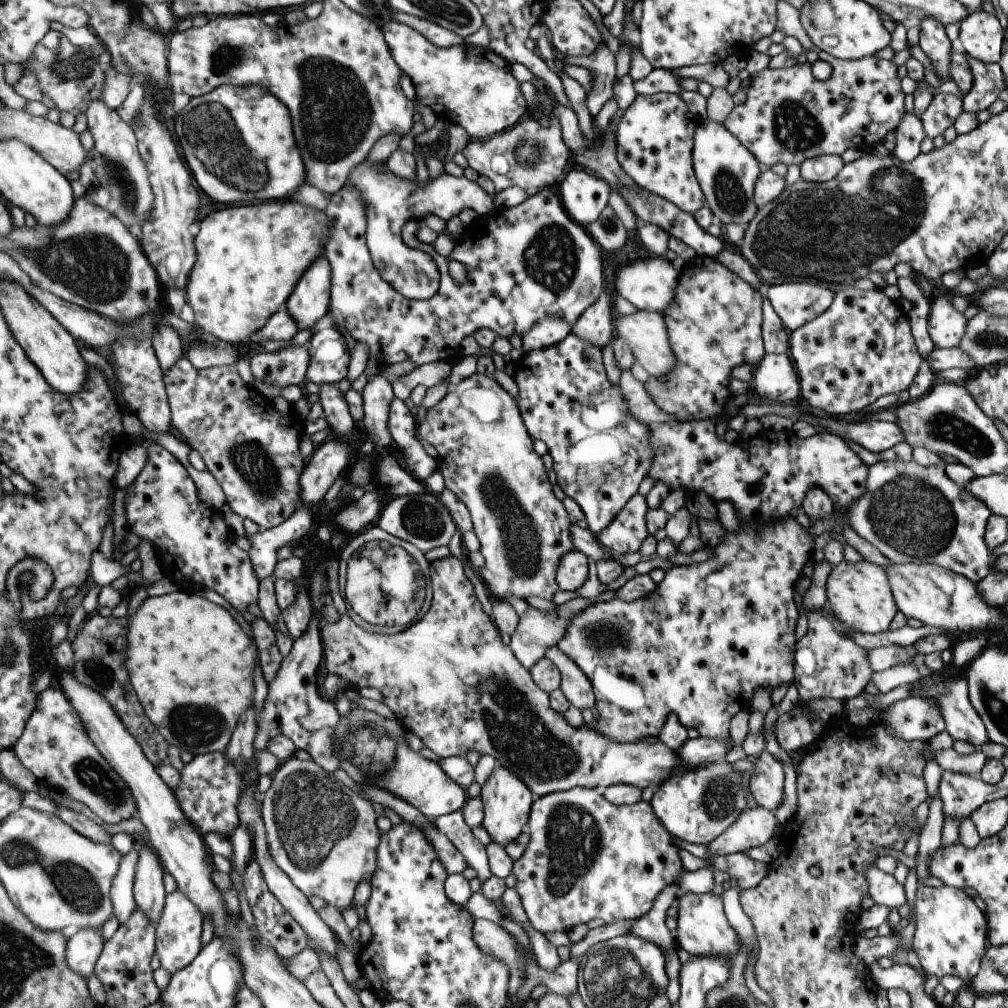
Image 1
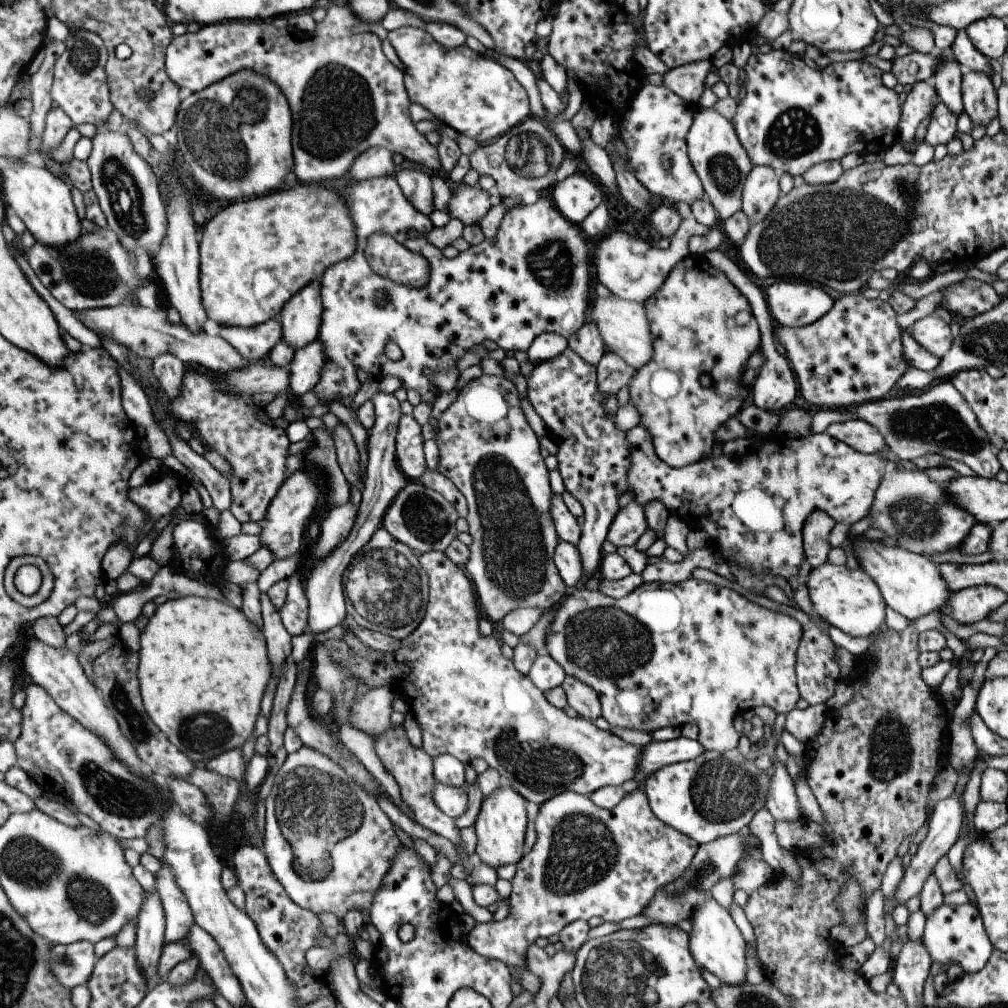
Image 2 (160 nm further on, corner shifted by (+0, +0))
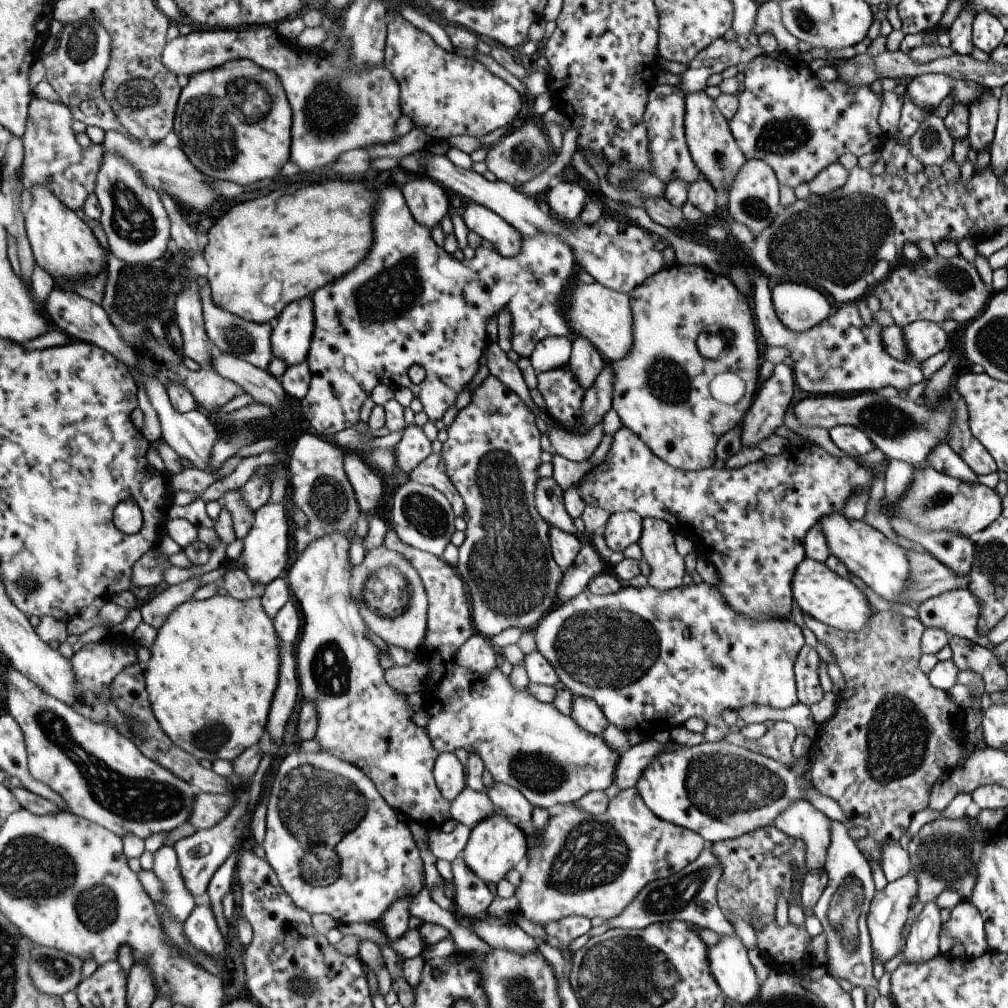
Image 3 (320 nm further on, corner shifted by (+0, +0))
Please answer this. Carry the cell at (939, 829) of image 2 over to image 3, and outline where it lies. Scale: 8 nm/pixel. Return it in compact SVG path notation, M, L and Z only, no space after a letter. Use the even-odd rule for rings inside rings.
M910 870L904 877L886 883L882 890L875 891L872 896L866 914L866 927L870 936L872 958L879 960L882 965L903 948L901 932L903 932L903 924L907 920L907 912L910 912L911 898L916 895L916 890L914 872Z

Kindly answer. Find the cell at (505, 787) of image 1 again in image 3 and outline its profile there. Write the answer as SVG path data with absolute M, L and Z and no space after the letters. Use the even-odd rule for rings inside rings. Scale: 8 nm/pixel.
M495 812L487 819L479 821L471 830L463 850L460 852L461 860L465 866L477 875L483 883L496 884L504 878L508 870L515 868L519 860L527 854L528 846L522 830L503 812Z

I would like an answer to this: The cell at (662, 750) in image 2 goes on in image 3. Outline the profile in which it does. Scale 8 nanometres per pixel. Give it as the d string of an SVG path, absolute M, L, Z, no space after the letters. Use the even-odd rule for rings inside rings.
M651 740L620 751L615 761L612 783L620 790L634 787L649 761L663 750L662 746Z

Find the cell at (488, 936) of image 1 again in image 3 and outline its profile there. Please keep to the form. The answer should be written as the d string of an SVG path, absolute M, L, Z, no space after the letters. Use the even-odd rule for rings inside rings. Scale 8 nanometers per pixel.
M635 787L620 790L613 798L607 803L605 812L598 815L590 815L577 809L574 804L567 804L565 806L556 807L551 811L548 823L541 830L542 842L537 847L531 847L527 849L525 872L520 876L521 880L519 886L515 887L514 898L518 902L519 914L523 918L533 922L533 924L539 924L543 926L546 922L559 920L561 917L569 915L584 916L588 919L593 916L599 916L604 921L616 917L624 906L627 906L631 899L641 890L648 882L667 878L674 872L679 872L684 866L687 866L690 862L693 862L701 849L705 846L705 841L699 836L699 834L691 832L689 829L677 826L676 824L661 820L657 818L648 808L645 806L644 801L641 800L638 790Z

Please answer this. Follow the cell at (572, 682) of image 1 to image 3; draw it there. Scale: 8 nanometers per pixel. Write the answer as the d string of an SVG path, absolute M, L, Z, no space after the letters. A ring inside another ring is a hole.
M573 695L570 717L573 722L588 735L601 736L607 726L607 719L595 701Z

